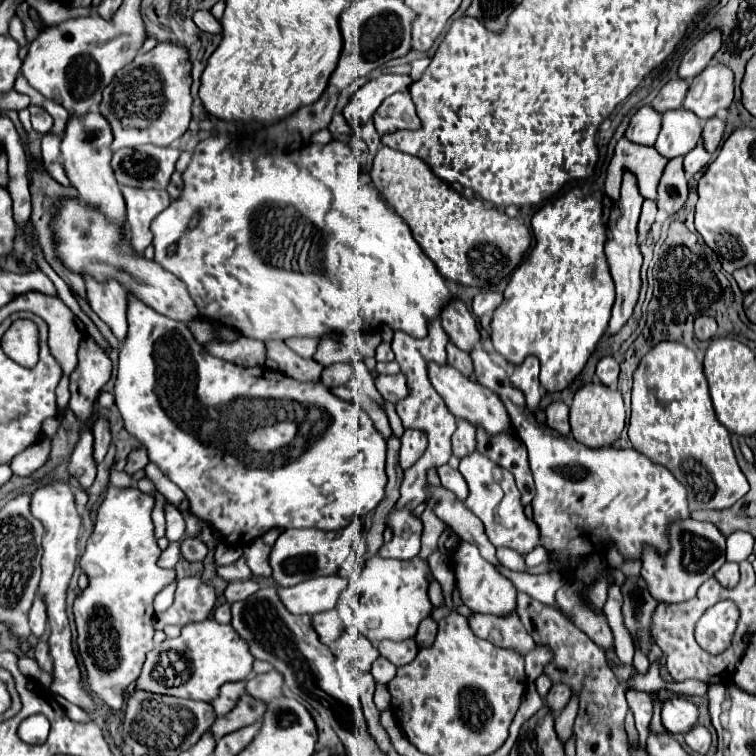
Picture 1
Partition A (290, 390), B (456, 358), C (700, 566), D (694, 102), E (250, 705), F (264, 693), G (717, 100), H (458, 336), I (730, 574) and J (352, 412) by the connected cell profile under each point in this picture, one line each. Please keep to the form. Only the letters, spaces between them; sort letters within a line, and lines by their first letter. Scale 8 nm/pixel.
A J
B
C
D G
E
F
H
I

